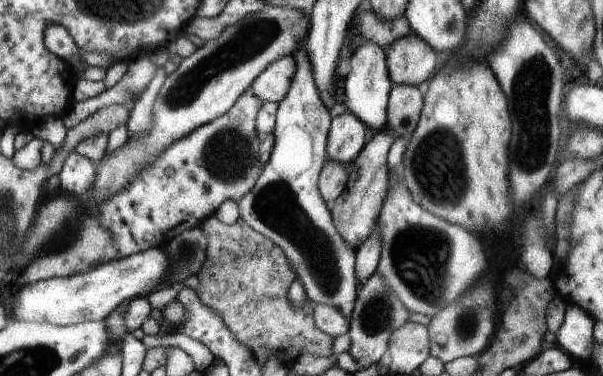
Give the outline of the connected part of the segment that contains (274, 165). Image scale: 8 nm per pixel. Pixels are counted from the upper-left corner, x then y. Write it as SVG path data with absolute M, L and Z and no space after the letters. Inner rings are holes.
M304 40L291 54L296 62L296 71L291 77L289 90L278 102L276 121L272 130L274 143L269 158L249 192L246 192L236 204L238 216L245 224L283 250L288 264L301 281L309 302L313 302L313 296L331 296L329 304L335 307L348 322L356 297L357 282L359 282L355 276L356 249L351 248L337 232L330 215L329 205L321 198L318 191L318 174L326 161L325 147L330 116L328 108L319 98L307 55L302 50L303 47Z

